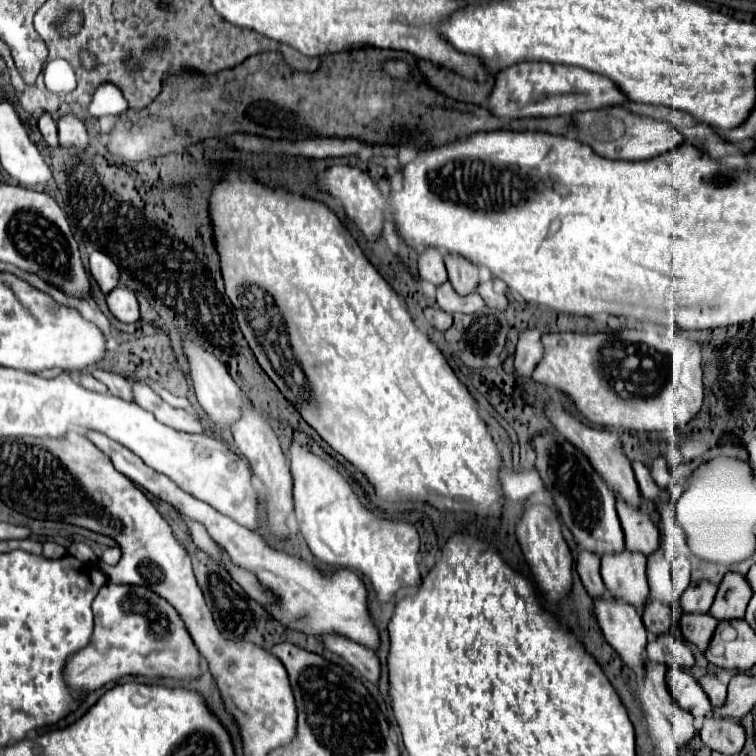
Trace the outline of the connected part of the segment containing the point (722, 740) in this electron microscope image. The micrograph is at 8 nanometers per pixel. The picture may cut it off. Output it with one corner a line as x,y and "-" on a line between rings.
707,715
699,735
705,745
709,745
711,749
721,751
725,755
735,755
745,745
745,729
741,727
741,723
737,723
729,717

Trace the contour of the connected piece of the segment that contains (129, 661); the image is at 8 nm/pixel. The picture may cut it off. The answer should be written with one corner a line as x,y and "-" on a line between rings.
107,583
93,601
95,631
89,645
77,651
65,669
73,689
95,691
125,675
193,679
199,675
199,651
173,605
147,587

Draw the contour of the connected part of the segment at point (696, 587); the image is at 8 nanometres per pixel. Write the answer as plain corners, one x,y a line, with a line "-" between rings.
701,579
687,587
681,595
681,607
687,613
707,613
711,607
711,601
715,597
715,585
707,579

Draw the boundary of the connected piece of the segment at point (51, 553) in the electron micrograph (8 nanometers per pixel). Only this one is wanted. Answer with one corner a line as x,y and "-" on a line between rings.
47,541
43,543
43,555
49,557
49,559
61,559
65,553
67,553
65,547
61,547
55,542

